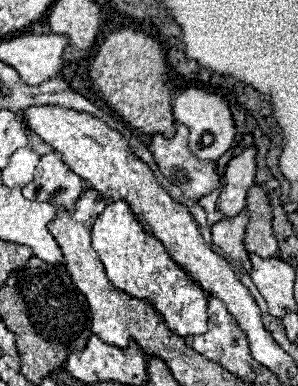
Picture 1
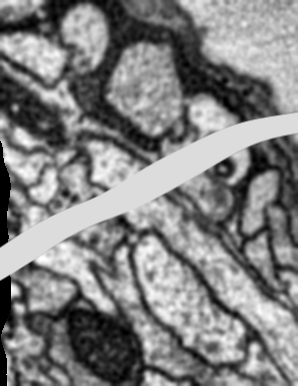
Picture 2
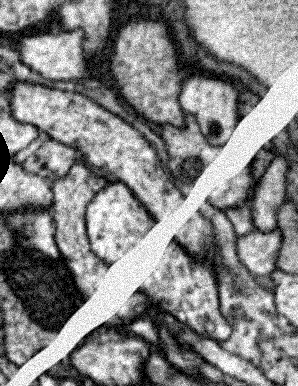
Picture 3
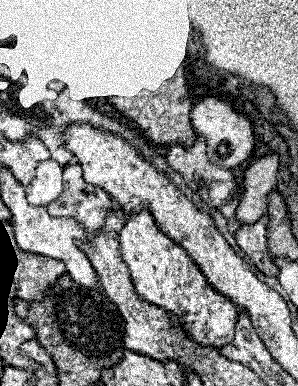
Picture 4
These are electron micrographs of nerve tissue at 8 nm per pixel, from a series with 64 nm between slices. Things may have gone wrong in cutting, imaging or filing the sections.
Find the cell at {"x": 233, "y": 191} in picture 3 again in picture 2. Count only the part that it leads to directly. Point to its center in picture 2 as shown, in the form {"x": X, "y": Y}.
{"x": 219, "y": 203}

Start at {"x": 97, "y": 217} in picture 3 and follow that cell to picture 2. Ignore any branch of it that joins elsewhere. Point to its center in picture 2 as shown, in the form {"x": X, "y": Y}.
{"x": 174, "y": 294}

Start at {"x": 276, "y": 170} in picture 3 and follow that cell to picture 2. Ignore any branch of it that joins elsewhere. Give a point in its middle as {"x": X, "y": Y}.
{"x": 265, "y": 190}

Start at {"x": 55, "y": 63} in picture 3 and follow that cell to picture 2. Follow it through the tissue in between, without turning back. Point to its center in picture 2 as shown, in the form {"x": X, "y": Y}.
{"x": 45, "y": 58}

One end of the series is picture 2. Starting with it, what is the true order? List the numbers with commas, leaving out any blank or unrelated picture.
2, 4, 1, 3

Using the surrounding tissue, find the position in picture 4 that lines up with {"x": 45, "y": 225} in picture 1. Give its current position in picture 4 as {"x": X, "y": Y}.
{"x": 71, "y": 236}

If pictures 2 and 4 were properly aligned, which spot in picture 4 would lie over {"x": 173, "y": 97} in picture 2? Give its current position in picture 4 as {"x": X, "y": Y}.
{"x": 178, "y": 107}

